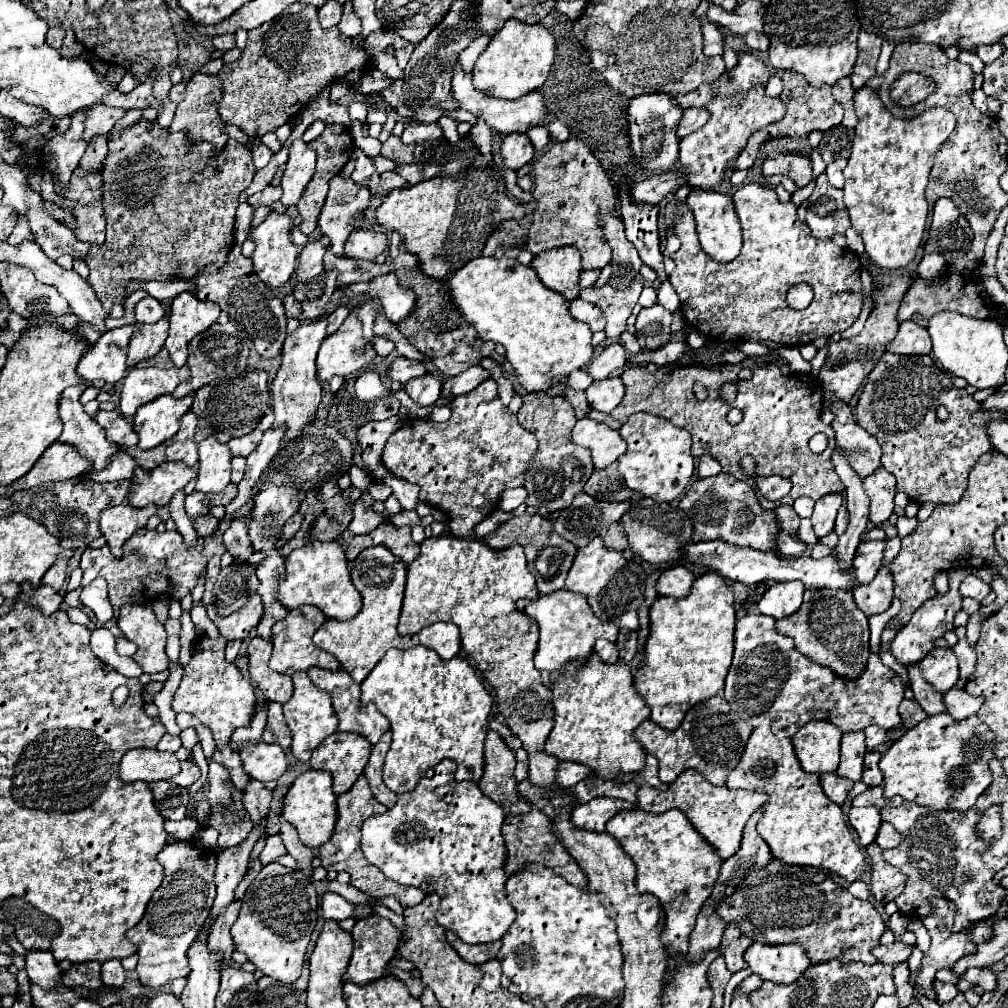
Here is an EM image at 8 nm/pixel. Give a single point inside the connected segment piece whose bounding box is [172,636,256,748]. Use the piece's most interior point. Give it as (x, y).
(212, 689)

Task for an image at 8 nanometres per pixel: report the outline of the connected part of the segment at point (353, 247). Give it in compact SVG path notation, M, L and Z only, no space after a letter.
M356 230L348 236L344 246L346 258L360 258L360 260L374 260L388 248L388 236L382 232L372 230Z

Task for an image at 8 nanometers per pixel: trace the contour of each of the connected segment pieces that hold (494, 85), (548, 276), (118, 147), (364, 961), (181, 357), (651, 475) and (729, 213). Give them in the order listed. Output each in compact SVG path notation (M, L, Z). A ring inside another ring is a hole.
M508 20L504 28L490 40L486 50L480 54L472 76L474 88L492 94L494 98L520 98L530 90L538 90L552 68L554 62L554 36L542 24L526 24L518 20Z
M574 246L540 252L538 256L534 256L530 266L536 270L540 280L548 288L562 292L562 296L568 302L578 298L578 292L580 292L578 276L582 268L580 268L580 252Z
M138 120L134 126L124 128L122 132L116 132L108 138L108 156L102 162L102 206L104 206L104 218L108 222L108 238L104 244L92 244L88 254L86 254L86 264L90 266L90 276L88 282L92 286L92 290L96 292L98 300L102 302L102 308L110 314L114 304L124 304L124 300L128 298L126 294L126 286L130 280L138 280L138 282L148 282L148 280L158 280L158 282L170 282L170 280L182 280L182 278L194 278L200 274L202 268L206 266L220 266L226 264L226 256L230 252L230 248L234 246L234 220L236 220L236 208L238 208L238 196L242 190L246 190L254 178L254 164L252 164L252 156L248 154L248 148L242 146L240 142L236 142L234 138L230 138L226 142L226 146L222 148L222 154L214 152L214 144L196 144L192 146L190 140L186 140L186 132L170 132L168 128L158 126L158 122L150 122L150 120Z
M370 916L370 918L362 918L356 922L356 926L352 928L352 938L354 938L354 954L350 960L350 966L344 974L344 982L354 982L354 984L370 984L378 978L384 976L384 970L388 966L388 962L396 956L398 944L400 944L400 930L396 926L392 926L392 922L388 918L380 918L380 916Z
M182 292L170 304L170 330L164 348L170 352L172 362L182 368L186 364L188 342L208 330L220 314L220 306L214 302L202 302L190 292Z
M638 412L630 416L630 420L620 428L620 434L628 444L628 452L618 460L618 468L630 490L636 490L656 502L672 502L686 490L694 474L690 432L686 432L684 428L676 428L666 418Z
M694 188L688 196L688 206L694 212L696 232L698 232L702 250L716 262L732 262L740 254L740 248L742 248L742 228L740 228L740 220L736 216L732 198L712 192L712 190Z

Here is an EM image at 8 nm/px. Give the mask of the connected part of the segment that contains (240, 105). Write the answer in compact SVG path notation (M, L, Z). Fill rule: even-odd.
M296 2L288 6L272 24L266 22L254 30L248 30L248 44L242 52L242 58L234 64L224 64L224 68L218 72L224 84L224 96L218 102L218 108L222 120L226 120L228 124L236 124L252 138L262 138L266 132L276 132L292 116L300 114L332 82L348 84L348 90L354 92L368 68L370 60L364 50L352 48L350 38L340 34L336 26L330 30L322 30L318 22L318 10L310 4Z

